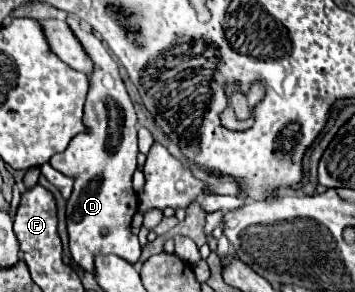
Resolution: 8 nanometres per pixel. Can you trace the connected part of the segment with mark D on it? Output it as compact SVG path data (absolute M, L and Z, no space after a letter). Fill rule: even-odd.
M69 16L67 24L95 62L95 72L89 78L89 94L83 116L87 132L73 136L67 150L49 160L55 170L75 180L73 194L67 200L69 250L73 260L87 272L93 272L93 260L101 254L115 254L135 264L141 256L141 246L139 242L129 240L131 218L137 212L137 192L131 184L131 176L138 168L135 160L139 153L137 114L119 76L119 66L103 42L79 18ZM103 230L109 234L101 234Z

